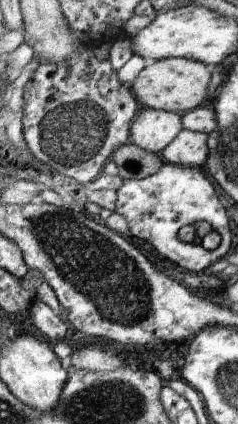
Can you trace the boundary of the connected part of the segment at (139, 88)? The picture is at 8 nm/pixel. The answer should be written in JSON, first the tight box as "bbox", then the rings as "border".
{"bbox":[132,58,214,114],"border":[[[166,58],[148,65],[138,76],[132,87],[143,107],[168,110],[185,114],[198,108],[207,99],[213,86],[214,74],[208,70],[206,62],[198,62],[188,58]]]}

